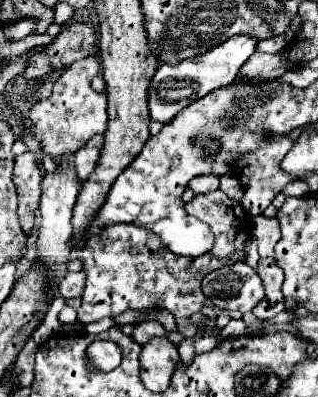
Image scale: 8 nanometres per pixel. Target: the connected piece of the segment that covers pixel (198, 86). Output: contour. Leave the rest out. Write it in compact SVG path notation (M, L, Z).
M236 35L230 37L228 41L220 43L218 47L210 49L204 55L196 55L192 59L184 59L182 63L170 67L166 63L160 65L160 69L156 71L152 85L150 85L150 115L152 121L162 121L168 123L170 119L174 119L174 115L178 115L184 107L188 107L188 103L194 103L196 99L230 85L240 67L254 55L258 45L258 39L250 37L250 35Z

